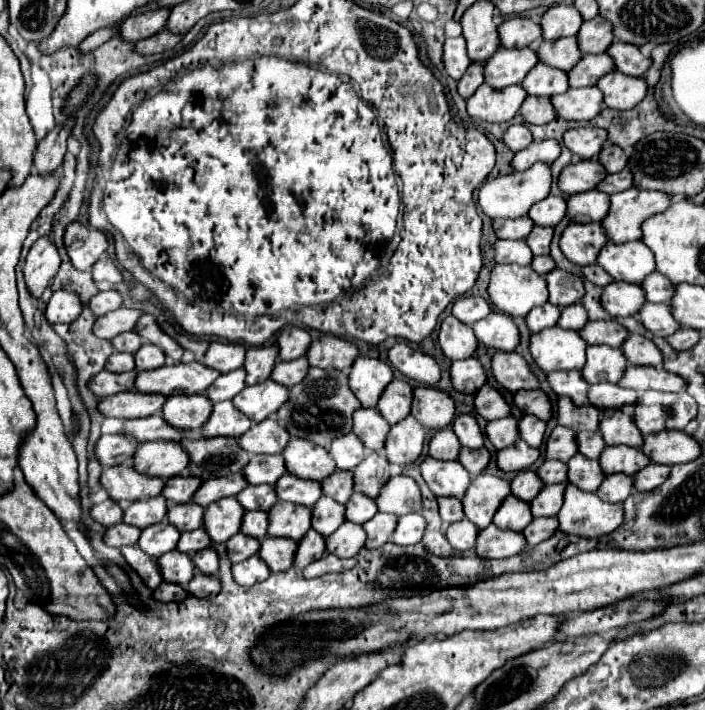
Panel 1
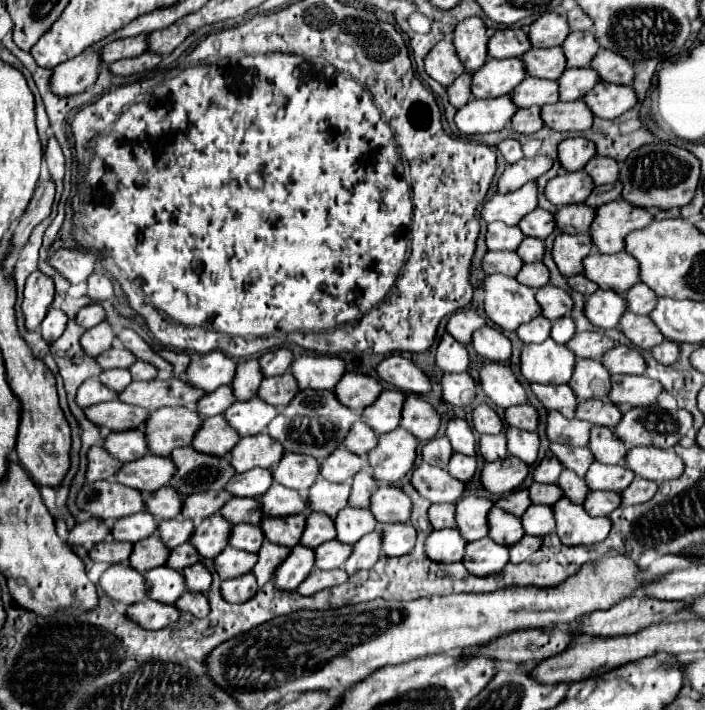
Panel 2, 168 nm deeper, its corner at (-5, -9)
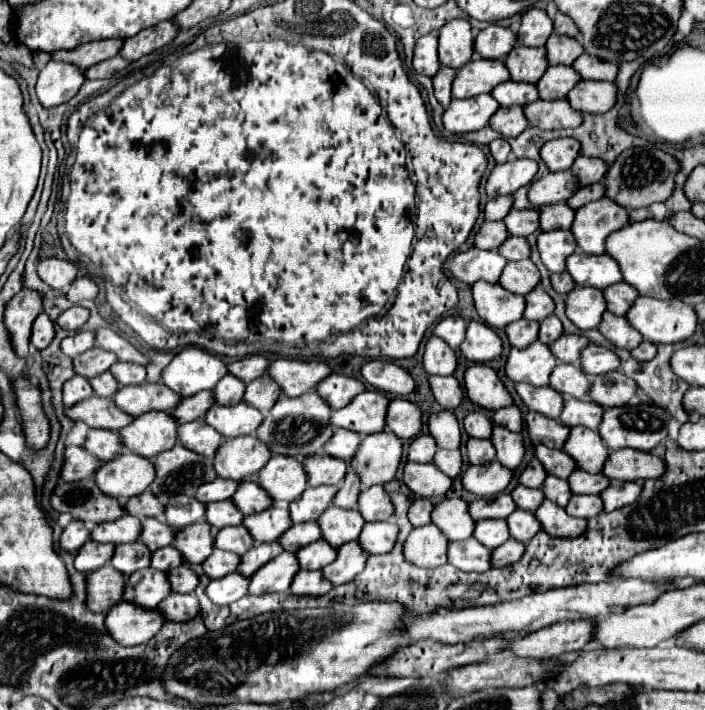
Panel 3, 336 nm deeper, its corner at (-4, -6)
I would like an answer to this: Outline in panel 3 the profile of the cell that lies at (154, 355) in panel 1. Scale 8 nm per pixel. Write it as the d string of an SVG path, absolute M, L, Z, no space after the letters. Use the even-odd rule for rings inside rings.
M117 362L109 370L119 380L119 386L143 384L145 376L147 376L145 366L139 366L139 364L133 364L133 362Z

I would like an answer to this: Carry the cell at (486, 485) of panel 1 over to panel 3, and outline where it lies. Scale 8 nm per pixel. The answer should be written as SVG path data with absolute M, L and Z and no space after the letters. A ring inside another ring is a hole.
M463 498L441 500L433 512L433 524L437 524L449 540L467 540L475 530L475 520L469 514L469 502Z

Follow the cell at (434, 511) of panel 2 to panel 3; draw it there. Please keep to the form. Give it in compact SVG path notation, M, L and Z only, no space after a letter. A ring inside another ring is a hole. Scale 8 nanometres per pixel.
M417 498L411 506L411 512L409 512L409 520L413 526L425 526L425 524L431 524L431 512L435 508L435 502L433 500L427 500L427 498Z

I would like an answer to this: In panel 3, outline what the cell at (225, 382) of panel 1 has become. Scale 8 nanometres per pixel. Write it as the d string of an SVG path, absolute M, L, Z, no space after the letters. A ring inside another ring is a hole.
M197 392L193 396L183 398L181 404L173 410L173 416L175 416L175 420L179 420L179 424L193 422L193 420L203 418L213 404L215 404L213 392Z

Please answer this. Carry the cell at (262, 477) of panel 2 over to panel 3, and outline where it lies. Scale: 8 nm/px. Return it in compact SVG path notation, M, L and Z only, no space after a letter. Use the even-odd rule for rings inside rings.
M215 478L213 482L209 484L203 484L195 498L203 504L209 504L209 502L219 502L219 500L227 500L235 494L235 488L239 486L237 480L227 480L227 478Z

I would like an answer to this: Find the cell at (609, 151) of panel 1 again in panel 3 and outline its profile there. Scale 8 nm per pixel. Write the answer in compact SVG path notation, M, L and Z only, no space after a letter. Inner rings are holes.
M579 156L571 170L575 172L575 176L579 176L579 182L583 186L589 186L589 184L595 184L595 182L601 182L607 174L607 164L599 158L589 158L589 156Z

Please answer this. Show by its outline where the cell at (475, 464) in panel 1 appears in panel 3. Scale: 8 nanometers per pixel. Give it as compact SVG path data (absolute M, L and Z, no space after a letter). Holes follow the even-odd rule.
M439 450L435 454L435 460L433 462L437 464L437 468L441 472L445 472L451 478L457 478L461 474L463 460L461 460L461 452L459 450Z

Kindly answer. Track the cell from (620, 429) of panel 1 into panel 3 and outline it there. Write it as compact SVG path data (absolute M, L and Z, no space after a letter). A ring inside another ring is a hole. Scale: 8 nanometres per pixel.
M581 426L571 428L571 436L563 450L575 458L579 468L591 474L599 474L609 456L609 448L603 444L599 432Z

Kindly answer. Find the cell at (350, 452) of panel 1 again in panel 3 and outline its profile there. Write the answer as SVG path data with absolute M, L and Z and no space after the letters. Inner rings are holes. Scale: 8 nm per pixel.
M311 456L311 460L305 460L309 486L321 486L321 484L339 486L347 474L347 468L349 462L335 456Z

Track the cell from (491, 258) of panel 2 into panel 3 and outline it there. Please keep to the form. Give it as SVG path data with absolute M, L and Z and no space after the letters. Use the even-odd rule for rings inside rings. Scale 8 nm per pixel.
M469 248L467 252L457 254L449 270L455 278L473 284L477 280L487 280L487 282L497 282L507 260L497 252L497 250L479 250L479 248Z

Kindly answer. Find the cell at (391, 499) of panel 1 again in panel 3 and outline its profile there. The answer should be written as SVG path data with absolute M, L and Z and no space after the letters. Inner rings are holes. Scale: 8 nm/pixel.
M371 486L359 494L359 512L367 522L391 520L395 514L395 504L383 486Z

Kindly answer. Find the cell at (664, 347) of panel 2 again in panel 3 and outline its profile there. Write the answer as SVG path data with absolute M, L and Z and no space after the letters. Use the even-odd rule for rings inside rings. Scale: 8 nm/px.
M643 340L641 346L637 346L635 350L631 350L631 354L637 360L653 360L655 354L657 354L657 344L651 344L649 340Z

